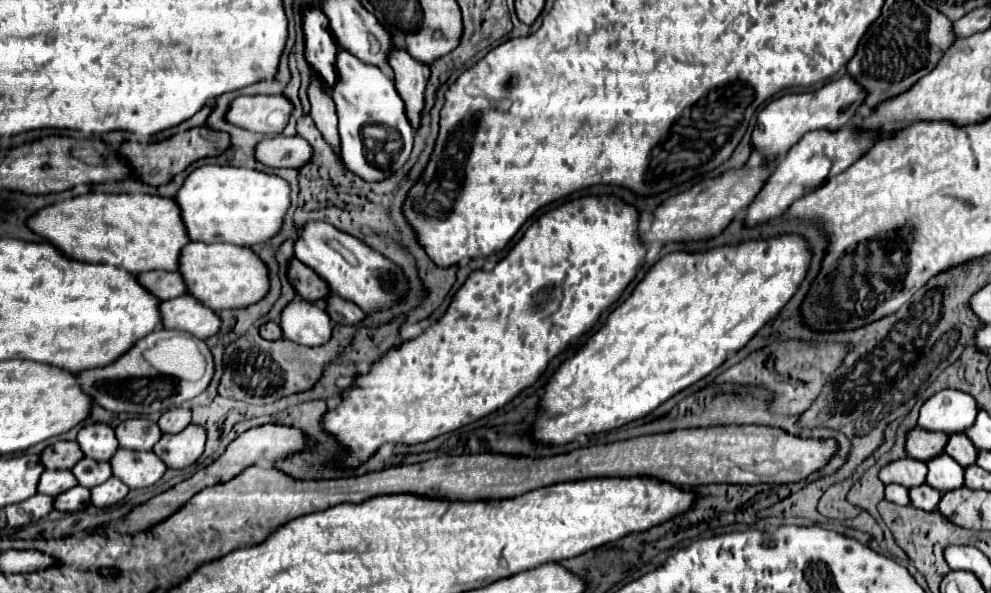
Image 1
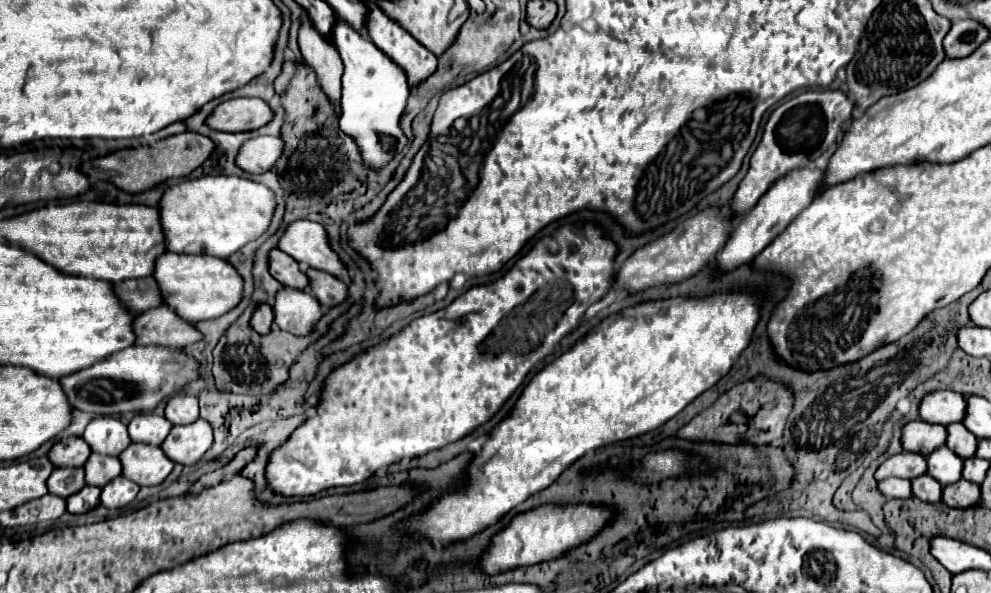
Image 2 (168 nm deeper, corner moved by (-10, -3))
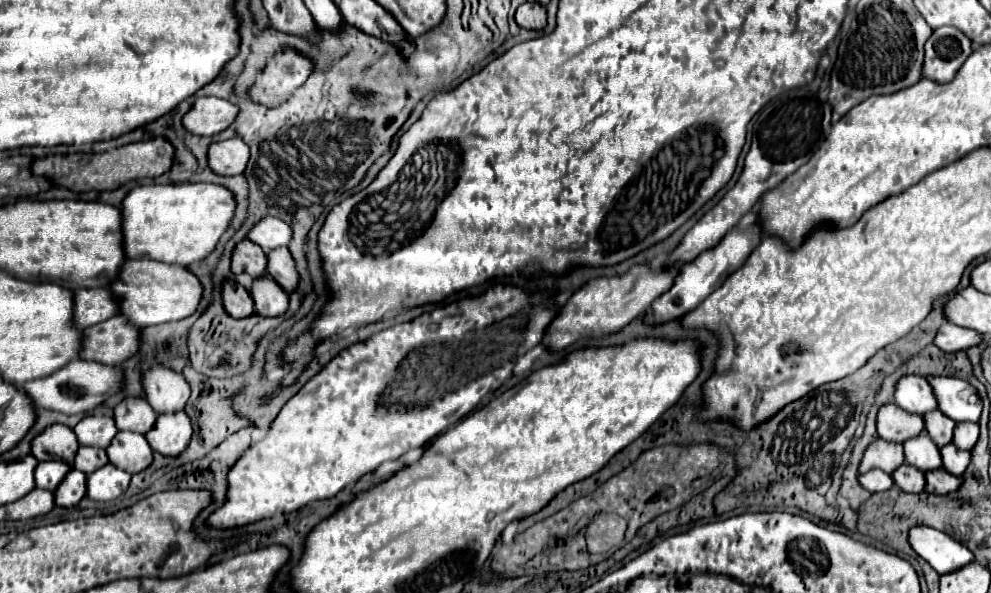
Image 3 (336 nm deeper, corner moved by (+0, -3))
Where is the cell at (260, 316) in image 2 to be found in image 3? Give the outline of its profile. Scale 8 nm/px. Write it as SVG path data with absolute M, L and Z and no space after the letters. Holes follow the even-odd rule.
M228 277L222 283L222 303L224 303L224 311L234 319L252 315L252 297L248 295L248 289L244 289L232 277Z

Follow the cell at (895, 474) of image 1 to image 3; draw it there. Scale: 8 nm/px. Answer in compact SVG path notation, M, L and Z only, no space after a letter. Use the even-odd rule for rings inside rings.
M878 437L866 447L858 471L864 473L864 471L878 467L886 473L892 473L896 467L900 467L900 463L904 463L902 443L888 443L888 441Z

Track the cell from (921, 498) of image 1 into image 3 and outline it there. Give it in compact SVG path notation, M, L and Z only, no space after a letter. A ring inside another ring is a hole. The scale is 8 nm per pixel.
M902 463L894 473L892 473L894 483L906 491L906 493L914 493L912 489L924 489L924 473L916 467L912 467L910 463Z

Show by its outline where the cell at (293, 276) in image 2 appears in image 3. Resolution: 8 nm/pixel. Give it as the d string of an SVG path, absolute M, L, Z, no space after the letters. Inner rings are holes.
M240 241L232 251L232 275L248 273L252 277L260 277L266 269L266 253L252 241Z

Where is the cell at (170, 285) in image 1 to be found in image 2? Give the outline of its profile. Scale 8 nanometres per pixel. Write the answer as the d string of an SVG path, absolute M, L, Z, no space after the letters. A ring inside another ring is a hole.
M152 277L146 279L128 279L122 283L114 283L118 297L136 313L144 313L152 307L160 307L164 297L158 289L158 281Z

